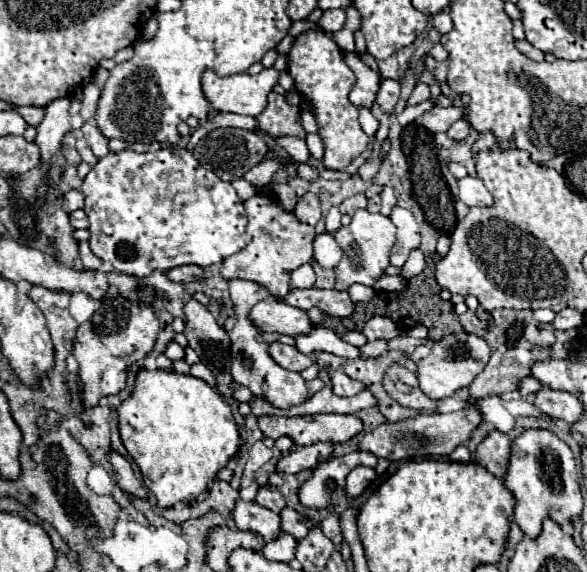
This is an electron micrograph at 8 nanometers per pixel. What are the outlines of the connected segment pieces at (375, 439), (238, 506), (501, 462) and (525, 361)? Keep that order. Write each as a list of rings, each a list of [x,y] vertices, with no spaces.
[[[475,408],[457,410],[451,414],[419,414],[409,420],[401,420],[395,424],[381,424],[375,430],[367,432],[361,440],[359,448],[365,452],[375,454],[377,458],[387,458],[391,462],[395,460],[413,460],[413,458],[433,458],[433,456],[449,456],[455,446],[467,444],[471,432],[479,426],[481,414]]]
[[[237,500],[233,510],[231,510],[231,518],[235,520],[235,526],[239,530],[251,530],[257,532],[265,538],[265,542],[277,538],[281,534],[279,528],[279,514],[271,512],[269,508],[263,508],[255,502],[245,502],[245,500]]]
[[[499,430],[487,434],[487,438],[475,450],[475,462],[487,468],[493,476],[503,478],[511,456],[511,438]]]
[[[509,348],[505,352],[493,352],[483,372],[471,382],[469,390],[473,398],[487,394],[503,394],[517,390],[517,382],[523,376],[531,376],[531,364],[535,354],[525,348]]]

